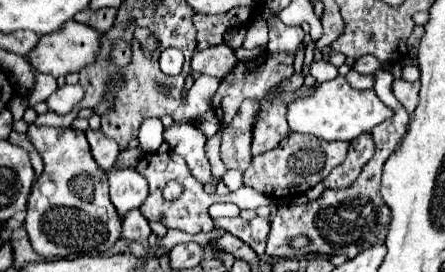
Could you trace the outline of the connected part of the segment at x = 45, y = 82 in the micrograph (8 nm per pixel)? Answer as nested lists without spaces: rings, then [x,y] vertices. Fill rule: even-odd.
[[[37,74],[37,84],[35,90],[29,94],[29,106],[35,106],[37,102],[43,102],[49,98],[51,92],[57,90],[57,80],[45,74]]]

